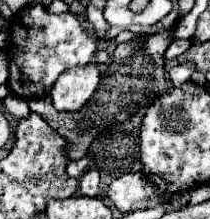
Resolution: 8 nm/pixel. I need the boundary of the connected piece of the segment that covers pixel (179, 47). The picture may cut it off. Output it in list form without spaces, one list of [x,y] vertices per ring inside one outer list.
[[[174,38],[172,42],[170,42],[170,46],[168,46],[168,50],[166,50],[166,60],[174,60],[174,58],[178,58],[180,54],[184,54],[186,50],[190,48],[190,40],[180,40],[180,38]]]

